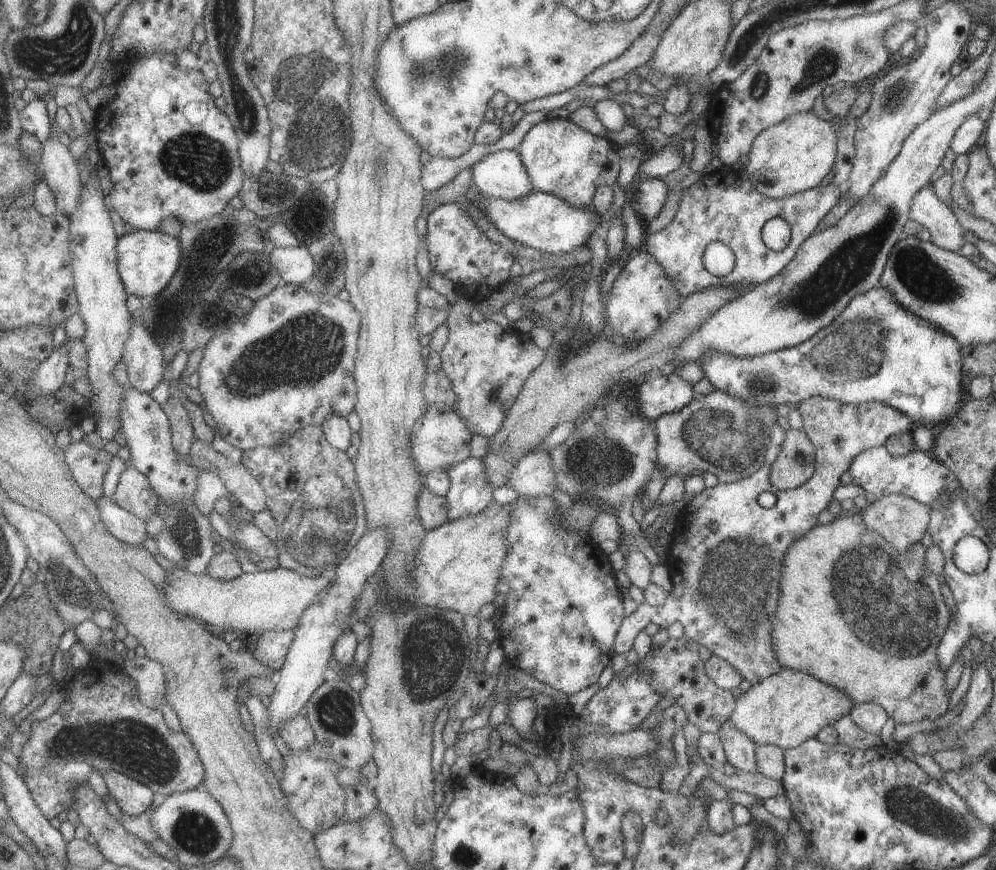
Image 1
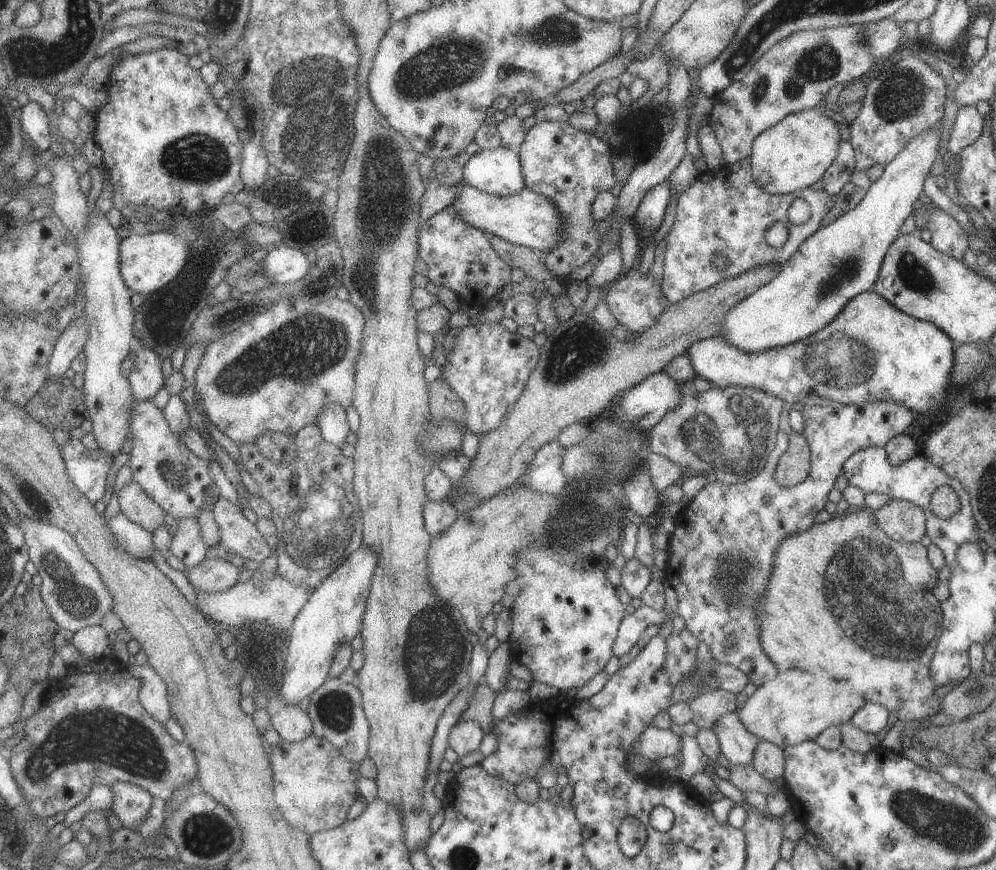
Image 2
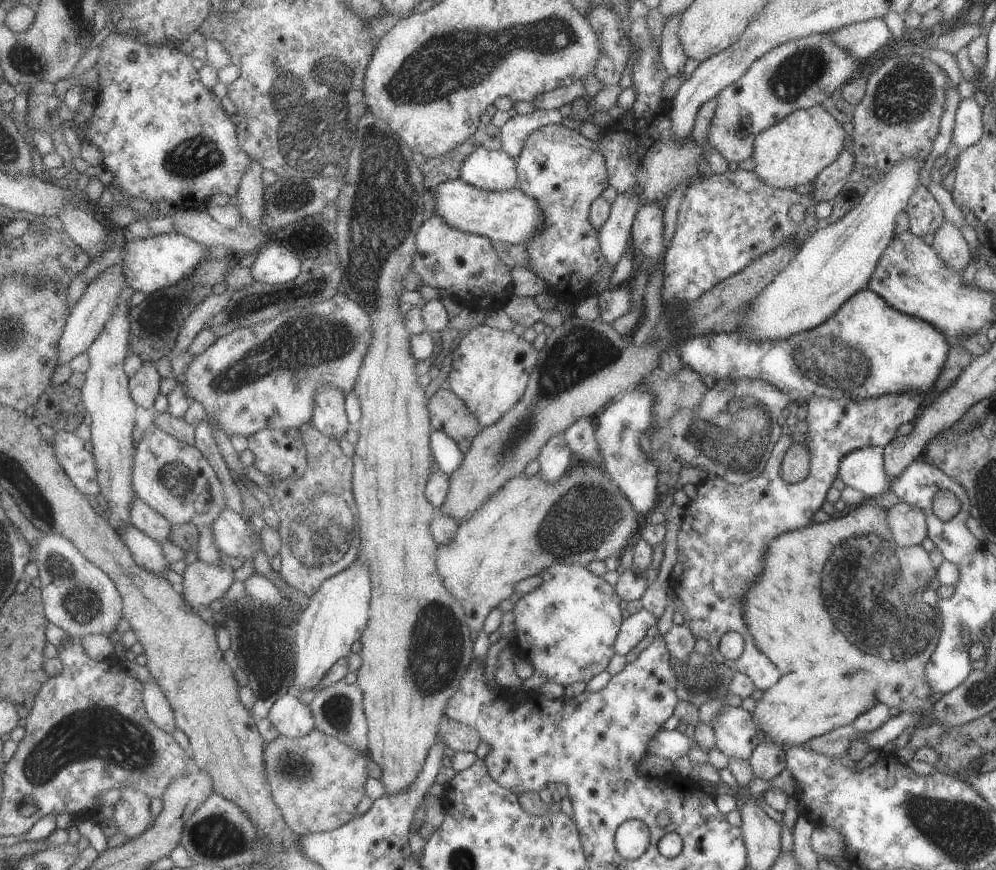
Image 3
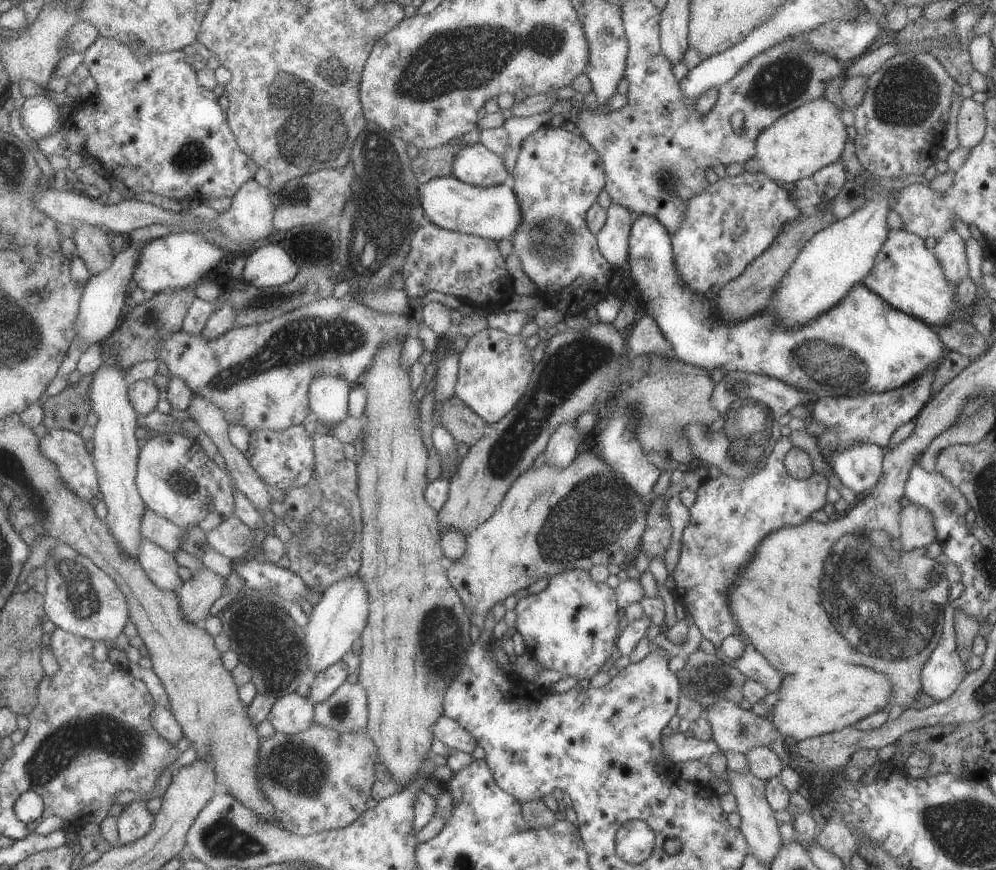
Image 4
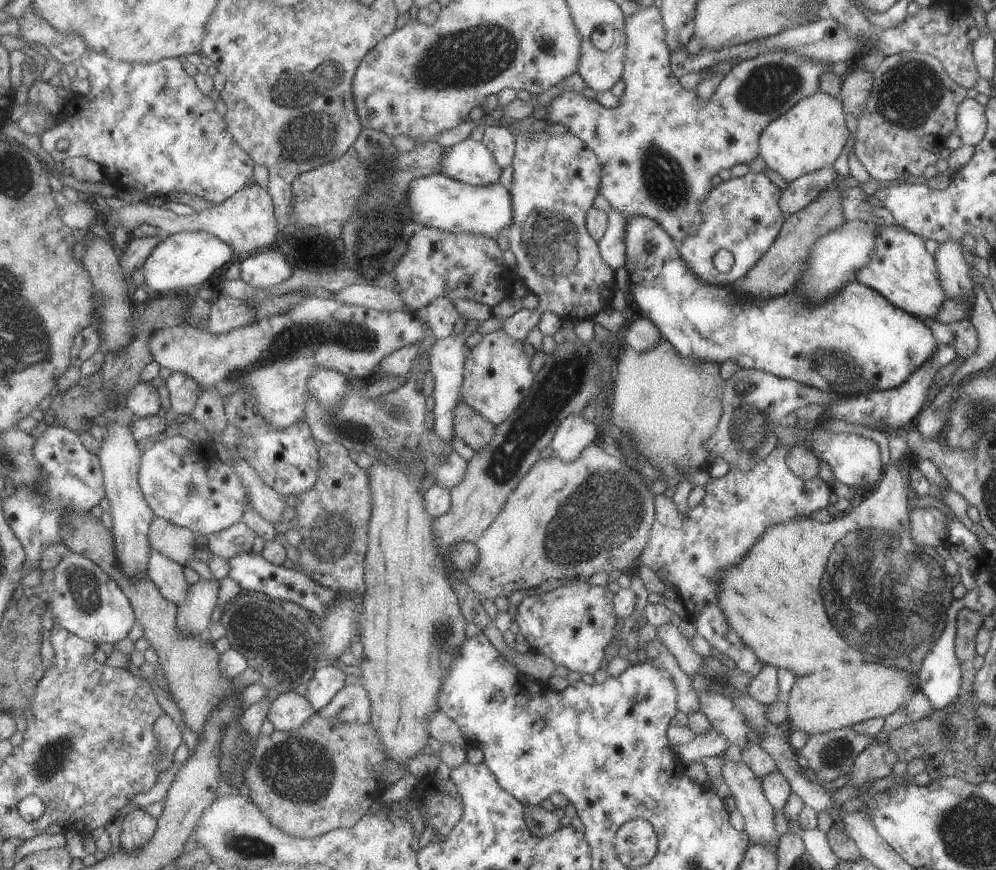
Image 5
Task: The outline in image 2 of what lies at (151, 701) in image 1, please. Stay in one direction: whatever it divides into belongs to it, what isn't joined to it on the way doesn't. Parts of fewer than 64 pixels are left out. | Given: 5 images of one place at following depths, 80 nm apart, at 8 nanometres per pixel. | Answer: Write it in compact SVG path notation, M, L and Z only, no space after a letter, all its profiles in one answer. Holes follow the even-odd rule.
M136 662L129 664L129 671L134 677L140 678L142 687L140 699L153 718L165 724L172 716L172 704L168 697L168 686L163 677L149 662L140 665Z

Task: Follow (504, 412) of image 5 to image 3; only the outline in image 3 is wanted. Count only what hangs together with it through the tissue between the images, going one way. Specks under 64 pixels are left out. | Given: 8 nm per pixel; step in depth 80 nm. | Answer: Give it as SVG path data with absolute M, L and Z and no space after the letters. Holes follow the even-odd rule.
M485 325L472 328L459 340L452 352L446 385L473 414L481 428L501 419L524 393L529 373L538 352L533 345L512 331L502 331Z

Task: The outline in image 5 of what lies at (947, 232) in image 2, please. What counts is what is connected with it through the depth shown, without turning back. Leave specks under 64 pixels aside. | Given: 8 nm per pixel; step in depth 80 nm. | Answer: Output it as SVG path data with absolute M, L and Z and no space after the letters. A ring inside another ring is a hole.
M947 240L939 243L933 254L937 266L937 276L945 299L965 302L970 308L973 305L973 279L969 277L970 267L963 260L961 242Z

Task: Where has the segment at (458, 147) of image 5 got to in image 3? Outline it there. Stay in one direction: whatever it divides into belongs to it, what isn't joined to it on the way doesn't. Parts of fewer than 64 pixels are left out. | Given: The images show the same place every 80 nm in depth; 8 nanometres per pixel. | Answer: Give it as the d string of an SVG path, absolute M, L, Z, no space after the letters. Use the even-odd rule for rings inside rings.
M479 144L464 158L458 173L463 182L478 189L502 191L517 188L515 161L501 150L490 151Z

